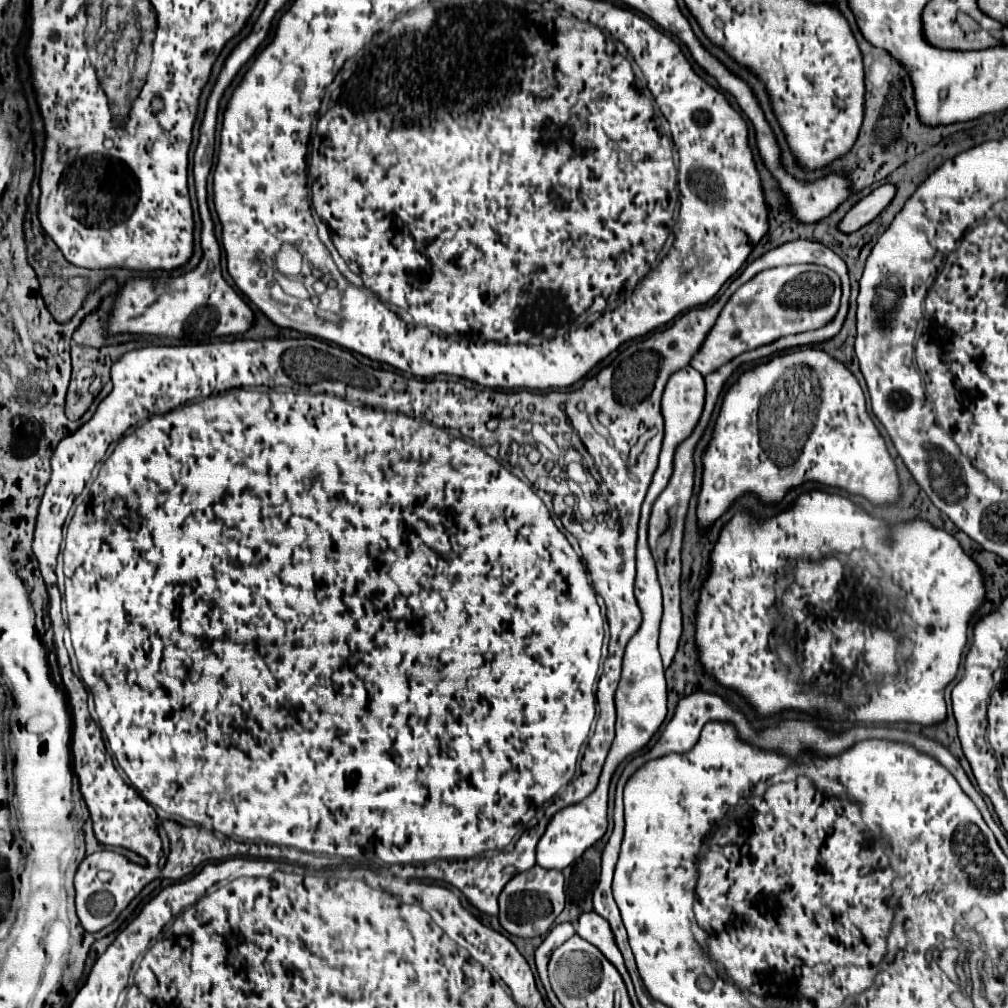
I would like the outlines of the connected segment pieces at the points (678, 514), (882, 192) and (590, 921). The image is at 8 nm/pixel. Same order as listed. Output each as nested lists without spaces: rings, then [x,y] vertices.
[[[698,423],[688,439],[684,439],[674,453],[674,473],[670,477],[668,487],[658,495],[658,499],[652,505],[650,513],[650,523],[648,523],[648,545],[652,551],[652,557],[656,561],[658,569],[658,581],[662,589],[663,614],[660,622],[660,655],[664,661],[664,667],[668,669],[676,649],[678,649],[678,639],[682,635],[682,613],[680,613],[680,549],[682,549],[682,531],[684,531],[684,517],[688,511],[688,501],[692,497],[692,487],[694,487],[694,445],[700,439]]]
[[[882,185],[876,191],[872,191],[868,197],[860,199],[860,203],[856,203],[846,215],[844,219],[838,223],[838,231],[850,235],[854,231],[858,231],[860,227],[868,225],[876,215],[882,213],[882,209],[892,201],[896,189],[894,185]]]
[[[590,911],[590,913],[584,913],[584,915],[580,915],[580,919],[578,919],[576,933],[578,933],[584,941],[596,945],[596,947],[602,951],[602,955],[618,969],[618,973],[622,975],[624,983],[628,985],[630,975],[628,975],[626,967],[624,967],[624,959],[622,959],[618,947],[614,947],[614,935],[610,935],[610,927],[606,925],[606,921],[604,921],[600,915],[594,915],[592,911]]]

